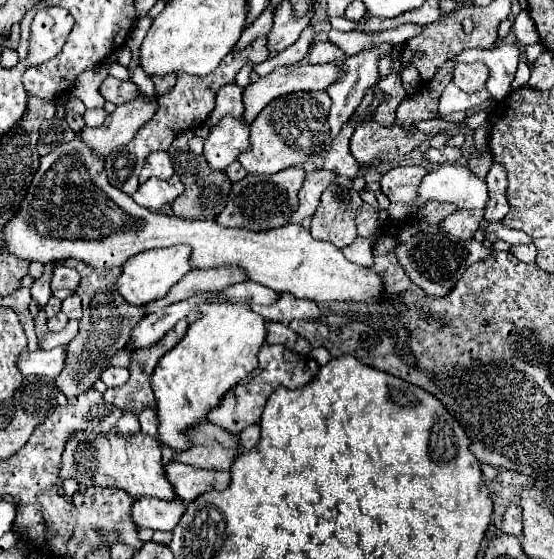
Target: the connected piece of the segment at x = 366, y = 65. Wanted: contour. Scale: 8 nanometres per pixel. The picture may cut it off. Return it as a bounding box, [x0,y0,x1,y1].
[328,44,390,136]

